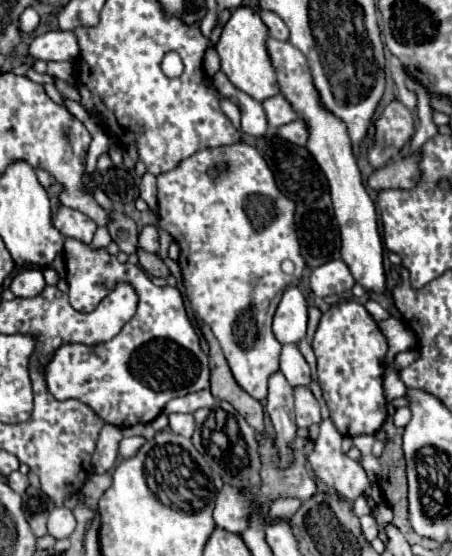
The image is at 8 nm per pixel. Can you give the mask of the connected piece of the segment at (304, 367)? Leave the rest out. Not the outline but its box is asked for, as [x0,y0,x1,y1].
[280,344,320,398]

